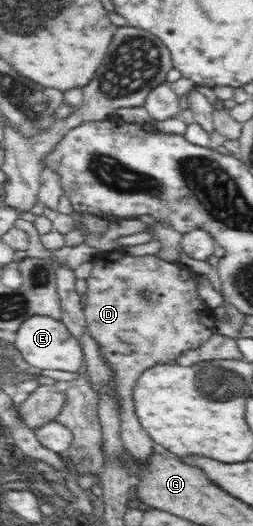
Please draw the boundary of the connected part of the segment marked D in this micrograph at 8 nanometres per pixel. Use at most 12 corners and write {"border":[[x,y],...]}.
{"border":[[97,253],[83,311],[119,371],[121,439],[148,468],[132,386],[217,334],[179,262]]}

